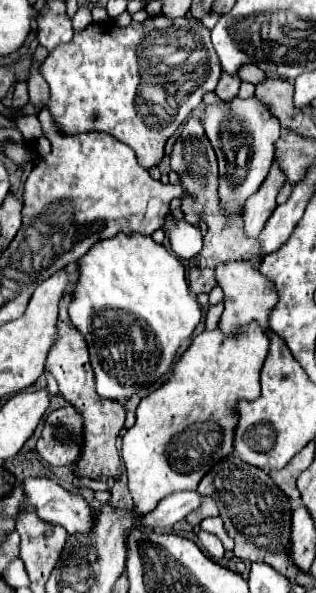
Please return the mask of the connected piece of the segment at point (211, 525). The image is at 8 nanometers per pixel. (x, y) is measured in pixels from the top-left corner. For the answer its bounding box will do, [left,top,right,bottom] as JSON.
[201,516,233,550]

